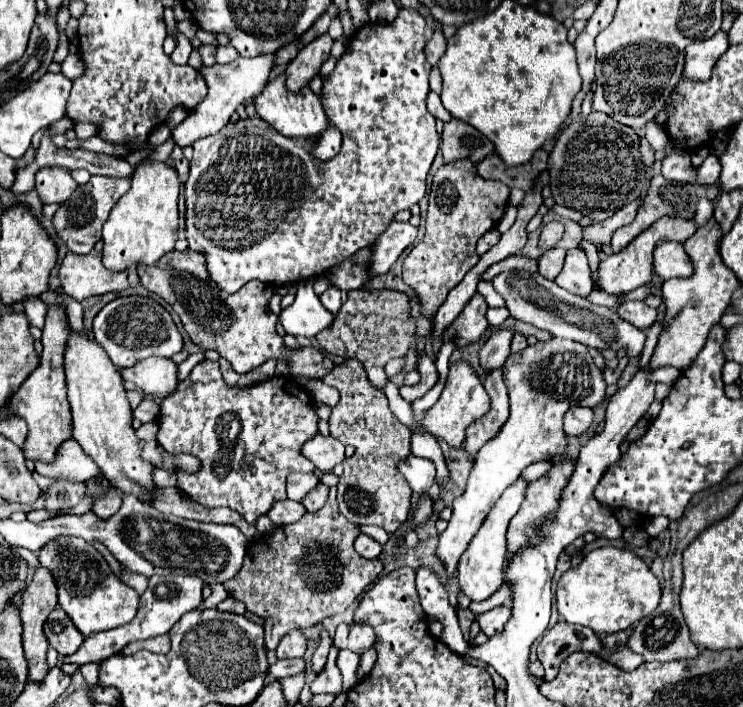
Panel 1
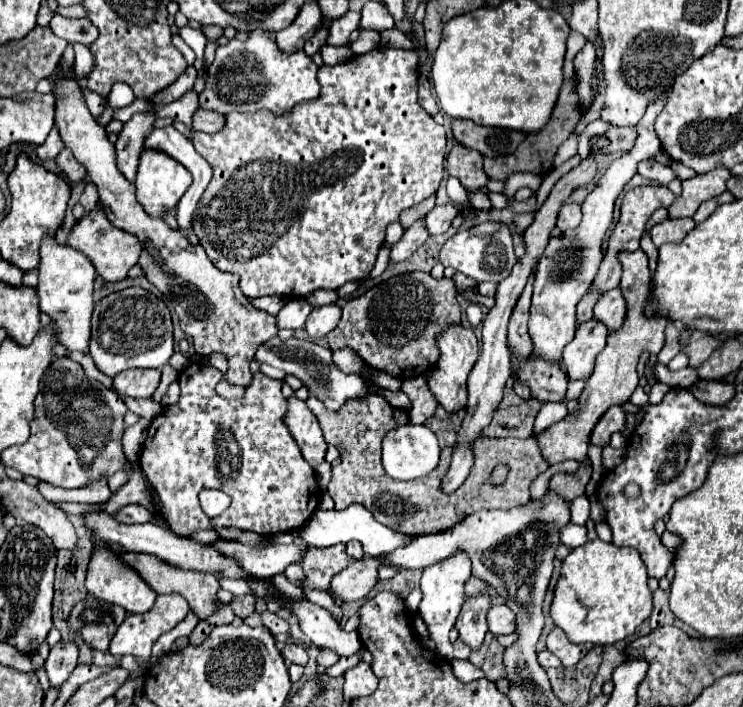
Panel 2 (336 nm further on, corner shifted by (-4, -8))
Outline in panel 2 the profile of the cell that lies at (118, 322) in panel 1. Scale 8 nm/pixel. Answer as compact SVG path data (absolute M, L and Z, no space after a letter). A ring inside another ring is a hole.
M128 287L100 299L92 313L90 355L96 367L114 377L124 369L162 369L174 353L172 319L166 303L142 287Z

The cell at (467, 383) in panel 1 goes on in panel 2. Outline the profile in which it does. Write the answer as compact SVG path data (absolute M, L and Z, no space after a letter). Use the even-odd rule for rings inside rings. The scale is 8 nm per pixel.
M458 323L458 325L448 325L436 337L436 345L440 349L440 357L438 357L436 365L430 369L430 373L426 377L428 389L434 393L434 397L438 399L438 403L446 411L458 411L466 405L466 399L468 399L466 377L468 377L470 369L474 367L474 363L478 359L478 339L476 339L474 329L468 329L462 323Z

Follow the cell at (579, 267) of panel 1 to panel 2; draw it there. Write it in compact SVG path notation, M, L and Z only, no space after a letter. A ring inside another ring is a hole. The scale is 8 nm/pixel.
M590 319L576 329L574 339L568 343L568 347L564 347L562 353L562 363L570 381L586 379L592 375L594 359L604 349L606 337L608 329L602 323L596 323L596 319Z

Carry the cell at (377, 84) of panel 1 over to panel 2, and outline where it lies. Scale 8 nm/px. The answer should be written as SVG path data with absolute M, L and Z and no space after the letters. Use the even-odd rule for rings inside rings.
M376 47L364 55L354 55L352 59L334 65L334 67L320 67L318 81L322 85L320 95L312 101L298 103L294 109L272 115L268 109L260 109L256 113L228 113L226 123L216 133L194 131L192 143L196 151L212 165L212 181L206 187L200 207L196 209L196 219L192 229L204 247L210 261L220 269L240 277L240 289L246 297L264 297L264 295L284 295L284 297L306 297L316 289L338 289L348 281L362 279L374 269L376 257L380 247L384 245L386 227L392 221L398 221L398 215L424 201L432 193L438 191L442 175L444 175L444 157L446 157L446 133L444 127L438 125L420 105L418 105L418 53L414 49L390 49L390 47Z

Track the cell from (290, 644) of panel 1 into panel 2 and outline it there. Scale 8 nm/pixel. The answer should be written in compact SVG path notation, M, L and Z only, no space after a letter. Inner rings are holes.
M286 643L282 649L282 655L288 663L298 663L298 665L306 665L308 663L308 653L302 645L298 643Z

